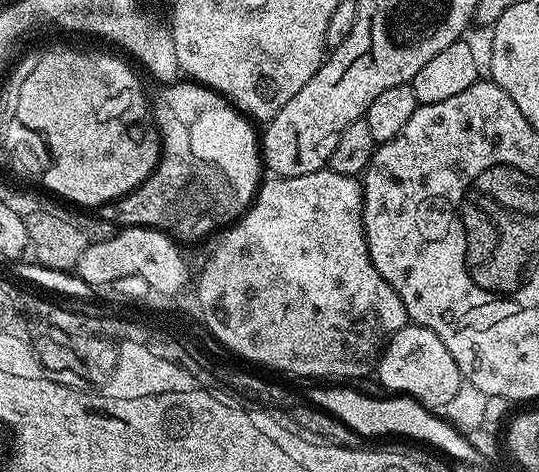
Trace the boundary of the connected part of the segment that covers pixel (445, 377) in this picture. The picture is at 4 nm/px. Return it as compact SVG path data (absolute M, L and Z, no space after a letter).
M410 322L398 331L382 349L376 365L376 379L390 394L401 394L417 400L425 408L441 410L456 395L463 382L456 358L432 330Z

